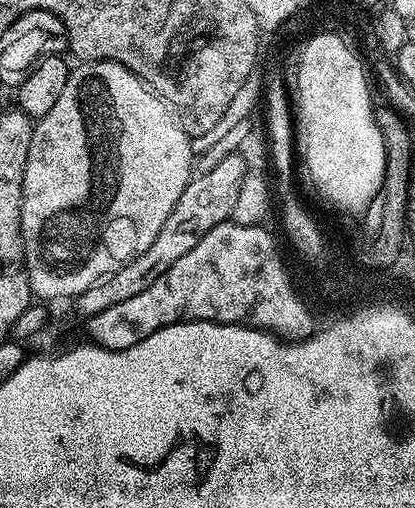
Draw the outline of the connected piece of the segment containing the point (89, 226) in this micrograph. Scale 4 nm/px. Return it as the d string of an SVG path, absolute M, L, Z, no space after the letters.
M89 62L80 64L69 73L66 88L54 108L46 112L35 123L30 144L30 160L26 160L26 180L22 188L22 236L24 237L24 260L22 268L28 273L30 288L37 299L40 298L68 298L75 299L77 294L86 292L95 282L100 282L109 274L118 272L127 262L132 262L158 236L162 224L170 216L174 204L182 196L182 192L192 181L192 146L187 134L180 127L173 111L166 105L164 99L156 97L135 74L117 62Z

